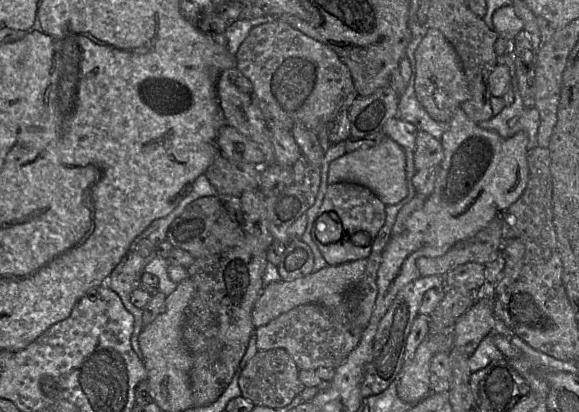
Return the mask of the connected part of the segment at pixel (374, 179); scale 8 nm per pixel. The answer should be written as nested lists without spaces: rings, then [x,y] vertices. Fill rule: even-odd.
[[[385,136],[374,147],[357,149],[333,160],[329,165],[327,182],[328,184],[348,182],[363,185],[386,206],[395,205],[408,193],[405,166],[405,150],[394,140]]]

